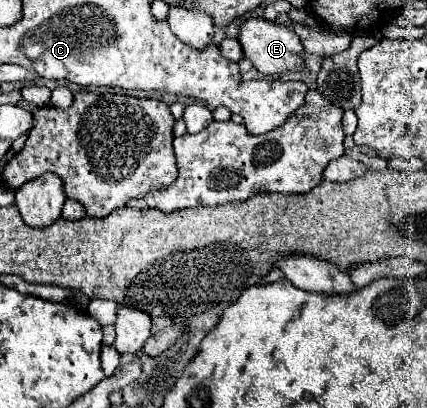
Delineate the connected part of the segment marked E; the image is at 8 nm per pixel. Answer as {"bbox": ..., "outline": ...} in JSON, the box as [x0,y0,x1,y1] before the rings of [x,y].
{"bbox":[238,18,302,74],"outline":[[[248,18],[238,28],[238,42],[242,44],[244,56],[254,64],[260,74],[284,74],[302,64],[302,44],[298,36],[288,26],[280,26],[276,22],[268,22],[264,18]]]}

